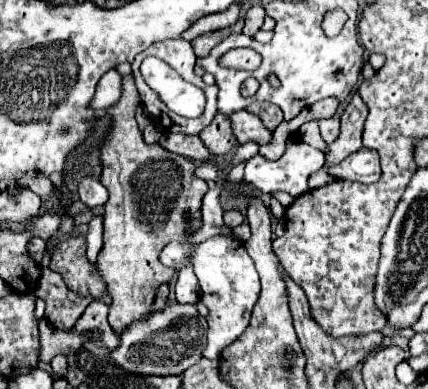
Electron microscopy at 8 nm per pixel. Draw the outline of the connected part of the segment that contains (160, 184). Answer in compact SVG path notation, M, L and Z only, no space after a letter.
M123 77L123 95L115 107L107 109L107 113L113 119L113 131L101 149L101 163L103 163L101 183L107 187L109 199L105 203L105 213L103 213L103 217L105 217L105 233L103 233L105 245L99 253L97 267L101 269L101 275L103 275L103 279L109 287L109 293L113 297L113 303L109 309L109 323L113 325L113 329L117 333L121 333L121 329L127 327L129 321L135 321L135 319L153 311L151 303L155 299L157 285L169 283L169 279L175 275L175 271L171 267L161 265L159 251L167 243L183 239L185 231L189 229L189 225L183 219L185 213L191 215L195 227L199 225L201 199L209 189L207 183L195 175L193 161L187 161L185 157L181 157L177 153L169 153L167 149L161 149L159 143L147 145L143 141L143 135L137 129L137 121L135 121L137 105L139 105L139 93L133 83L133 77Z

